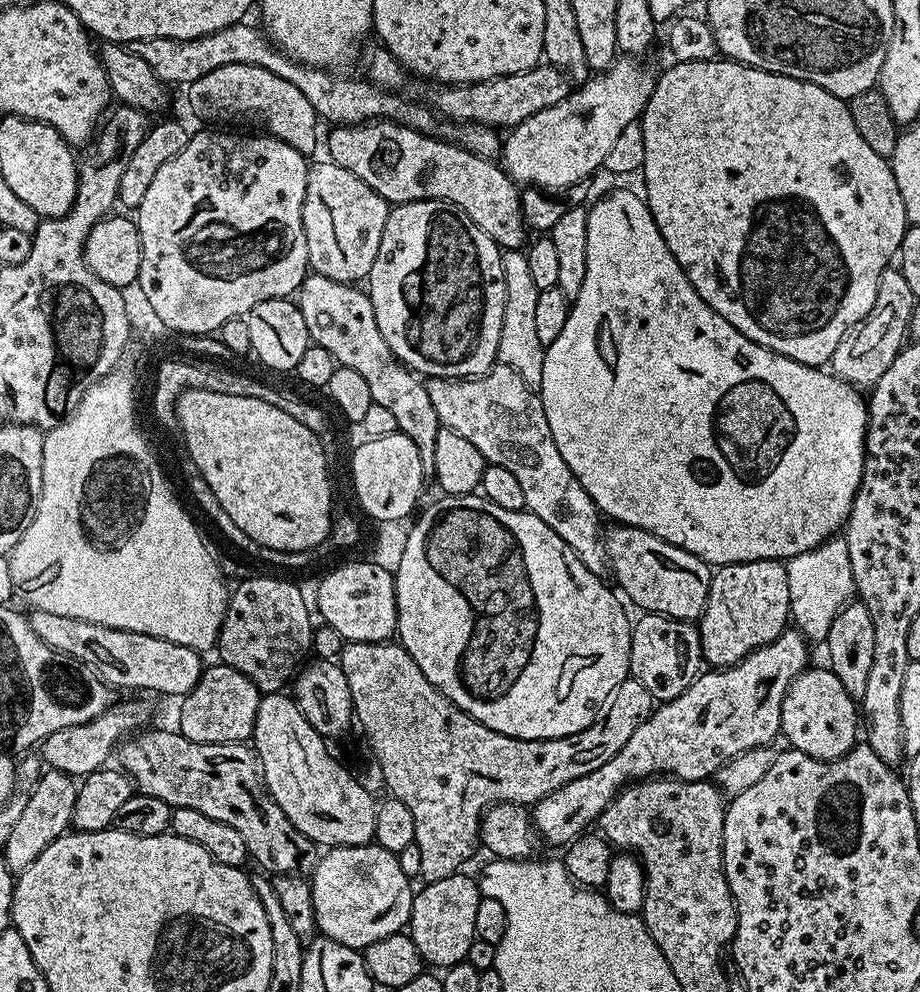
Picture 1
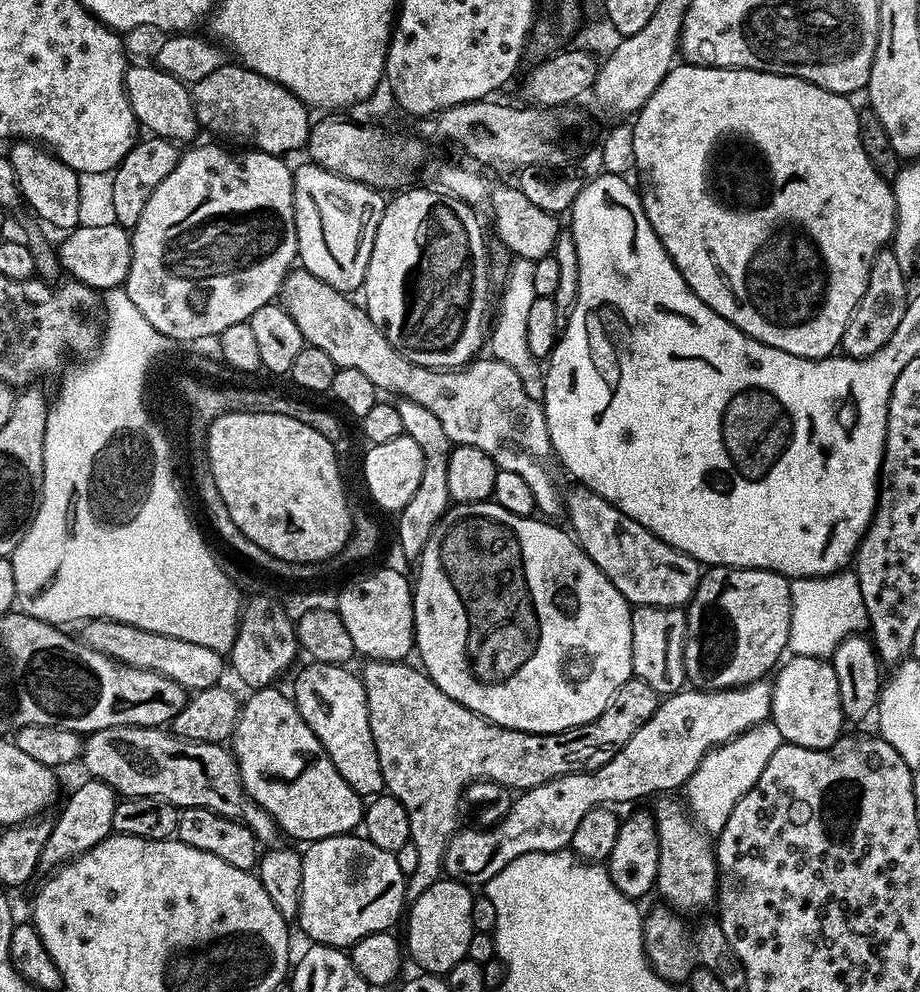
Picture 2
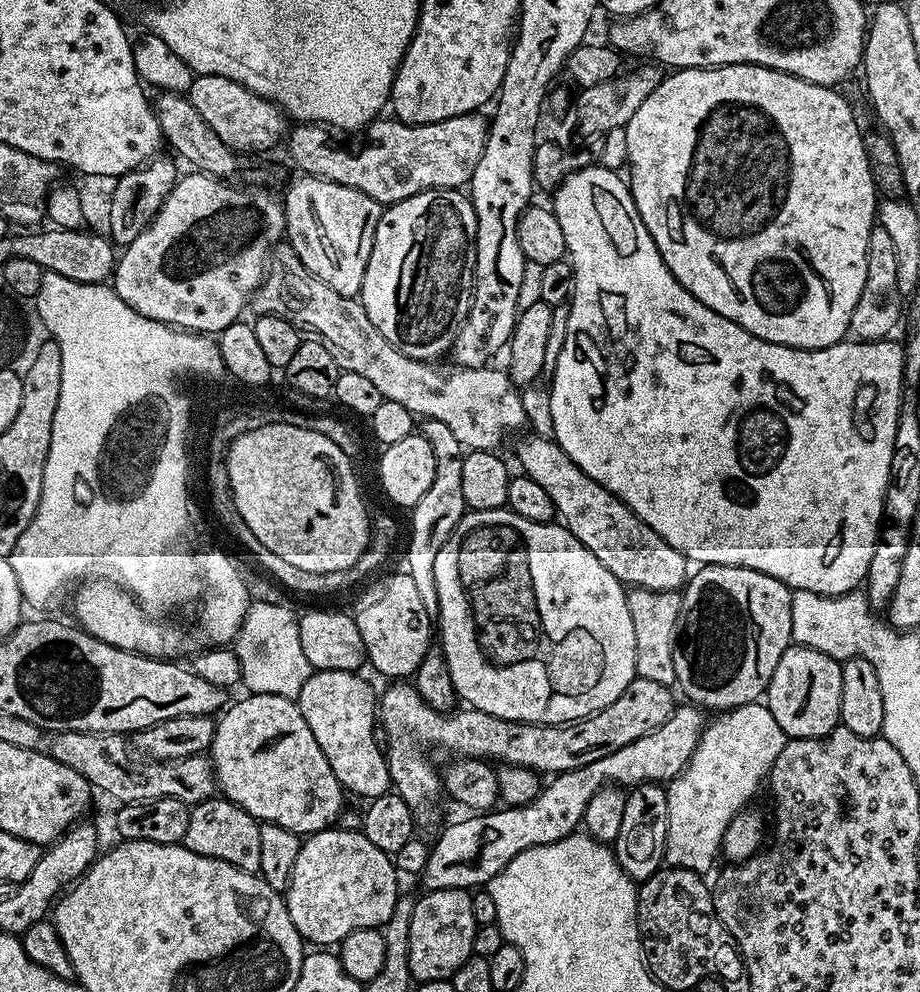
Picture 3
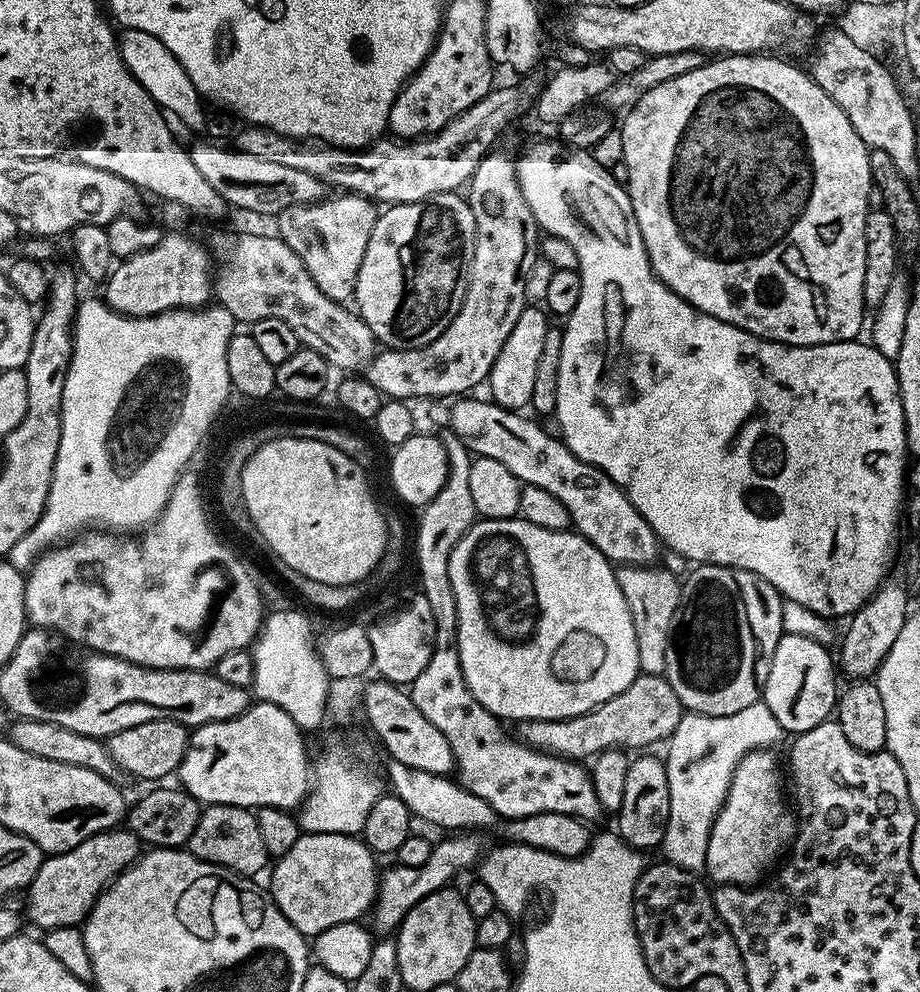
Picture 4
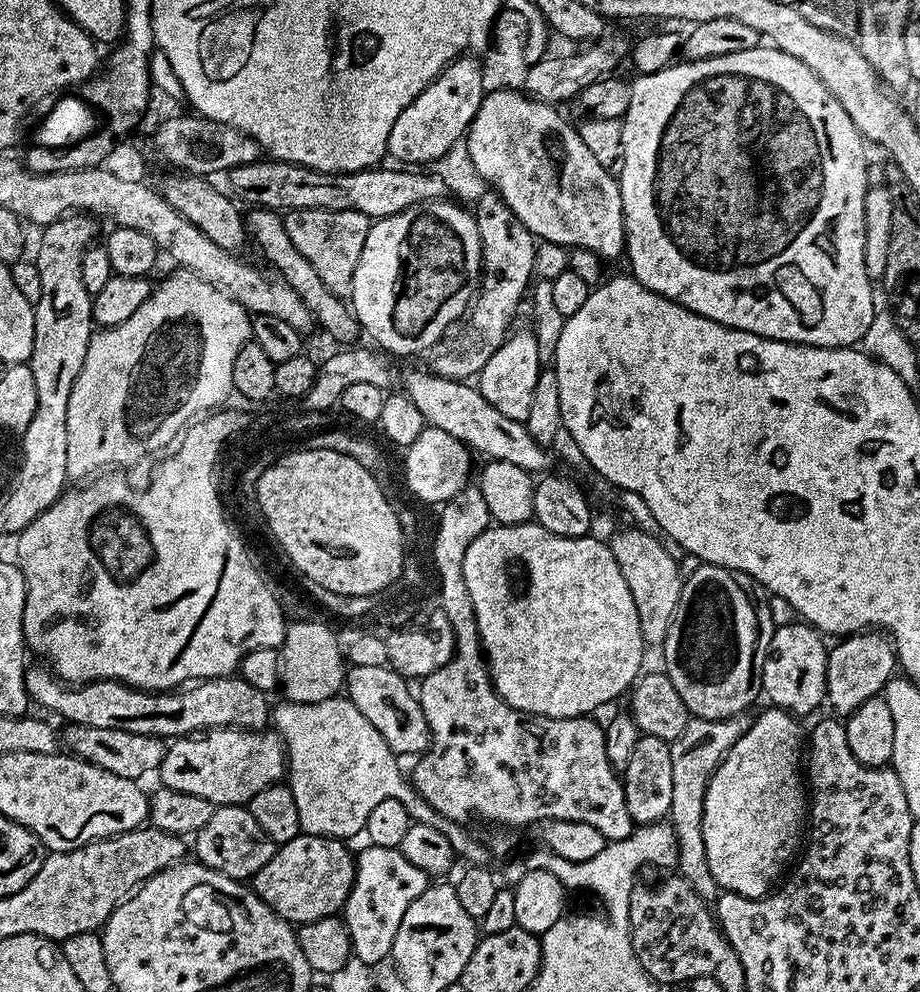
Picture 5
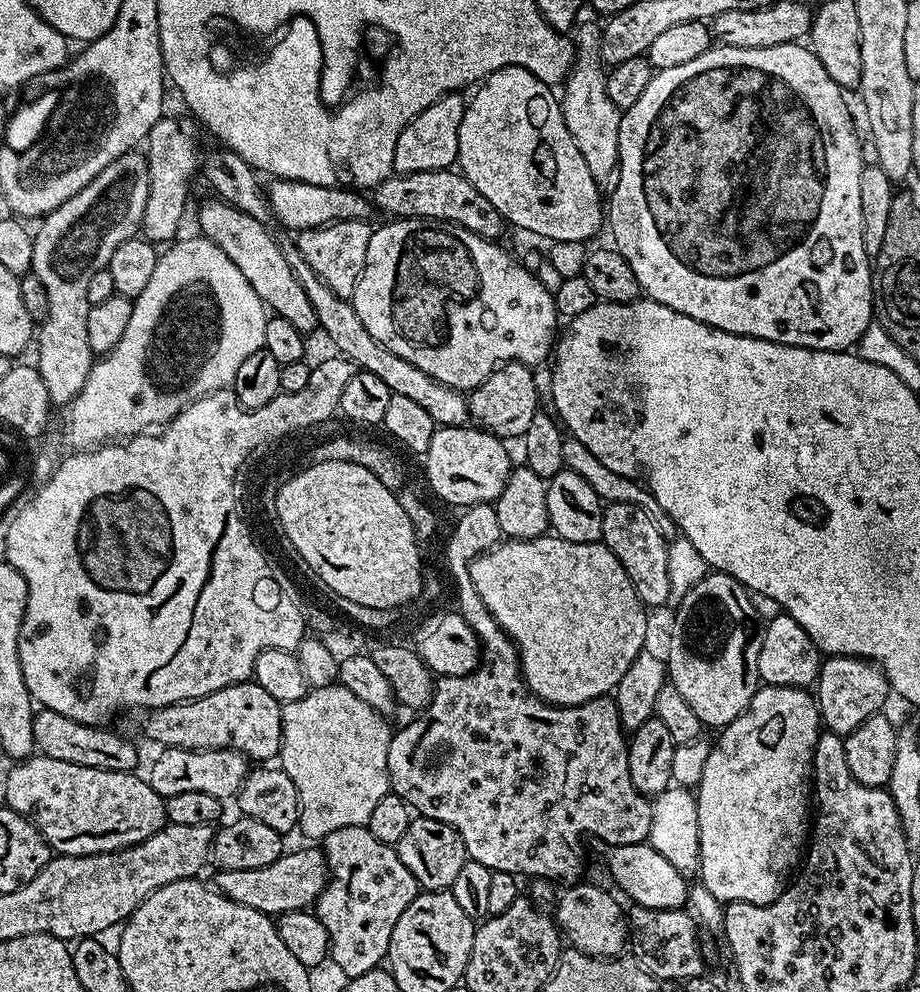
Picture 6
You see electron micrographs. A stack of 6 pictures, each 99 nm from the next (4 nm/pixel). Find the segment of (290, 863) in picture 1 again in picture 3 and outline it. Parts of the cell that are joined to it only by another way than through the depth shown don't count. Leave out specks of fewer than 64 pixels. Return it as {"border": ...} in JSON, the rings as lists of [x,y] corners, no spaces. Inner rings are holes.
{"border":[[[57,732],[49,740],[52,741],[46,744],[48,755],[62,762],[62,766],[78,770],[78,774],[82,774],[97,793],[105,792],[120,804],[178,798],[191,806],[201,800],[213,799],[218,792],[212,761],[204,754],[181,760],[150,760],[143,754],[137,754],[129,737],[119,732]]]}

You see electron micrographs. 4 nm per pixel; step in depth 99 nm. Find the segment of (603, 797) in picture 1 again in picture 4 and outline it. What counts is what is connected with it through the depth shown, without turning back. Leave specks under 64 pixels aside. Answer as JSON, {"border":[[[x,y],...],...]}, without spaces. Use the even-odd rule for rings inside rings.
{"border":[[[461,831],[459,834],[448,834],[444,837],[446,838],[441,844],[437,843],[433,847],[430,858],[426,858],[422,866],[397,863],[396,868],[388,868],[385,872],[383,869],[379,873],[376,902],[370,909],[373,924],[371,927],[377,933],[395,933],[404,921],[404,915],[418,902],[422,902],[422,898],[434,894],[439,888],[449,887],[459,872],[464,872],[467,868],[475,869],[479,865],[486,851],[486,843],[484,844],[483,840],[485,837],[479,831]]]}

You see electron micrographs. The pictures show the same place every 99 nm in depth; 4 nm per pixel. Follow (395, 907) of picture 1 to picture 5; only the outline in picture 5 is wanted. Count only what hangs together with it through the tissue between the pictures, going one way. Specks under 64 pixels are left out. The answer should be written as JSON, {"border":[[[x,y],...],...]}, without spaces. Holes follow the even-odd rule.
{"border":[[[295,836],[290,842],[277,847],[274,858],[270,858],[270,862],[266,862],[266,866],[262,866],[262,870],[258,870],[258,874],[252,877],[251,887],[258,898],[262,898],[266,906],[270,906],[270,910],[274,910],[293,926],[309,924],[323,916],[335,916],[343,909],[356,873],[354,852],[348,846],[345,841],[336,840],[332,836]]]}

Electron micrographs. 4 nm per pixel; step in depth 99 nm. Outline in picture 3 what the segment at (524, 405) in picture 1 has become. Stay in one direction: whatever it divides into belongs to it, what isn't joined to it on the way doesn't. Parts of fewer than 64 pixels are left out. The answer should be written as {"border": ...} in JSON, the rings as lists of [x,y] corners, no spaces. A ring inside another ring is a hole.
{"border":[[[281,242],[272,249],[264,281],[256,287],[256,293],[252,295],[250,301],[250,308],[251,311],[254,310],[253,313],[256,316],[282,318],[286,322],[290,322],[290,326],[294,326],[301,337],[326,346],[326,350],[330,350],[330,358],[334,358],[334,362],[338,362],[341,370],[363,374],[378,389],[378,394],[382,394],[385,400],[406,406],[406,410],[410,410],[413,417],[446,422],[446,426],[453,432],[454,438],[458,438],[458,442],[464,445],[465,449],[499,449],[498,446],[503,442],[507,432],[516,432],[520,427],[525,427],[526,419],[522,410],[522,398],[517,387],[509,379],[507,371],[500,369],[499,372],[498,369],[492,368],[493,366],[435,368],[437,366],[435,363],[415,360],[406,354],[397,352],[394,346],[390,346],[390,342],[386,342],[386,338],[382,338],[382,334],[376,329],[374,322],[370,322],[364,305],[360,303],[359,299],[338,294],[338,290],[330,290],[330,286],[326,286],[326,282],[314,278],[314,274],[310,274],[310,270],[306,270],[306,266],[302,266],[298,254],[294,254],[291,244],[287,242]]]}

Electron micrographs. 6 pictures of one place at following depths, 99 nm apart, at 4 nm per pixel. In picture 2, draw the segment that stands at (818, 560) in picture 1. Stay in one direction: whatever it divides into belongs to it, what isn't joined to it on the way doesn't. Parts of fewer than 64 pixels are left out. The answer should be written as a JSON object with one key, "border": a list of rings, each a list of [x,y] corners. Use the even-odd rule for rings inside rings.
{"border":[[[841,570],[829,576],[801,576],[791,581],[790,590],[790,634],[788,635],[787,651],[792,656],[831,657],[832,651],[842,640],[853,634],[860,634],[868,628],[866,602],[862,602],[862,590],[858,586],[855,571]]]}

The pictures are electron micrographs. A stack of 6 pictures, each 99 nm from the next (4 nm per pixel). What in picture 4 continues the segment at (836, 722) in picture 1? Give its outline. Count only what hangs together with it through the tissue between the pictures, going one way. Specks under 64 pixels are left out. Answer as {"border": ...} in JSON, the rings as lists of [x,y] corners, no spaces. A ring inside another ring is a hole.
{"border":[[[789,632],[781,636],[778,646],[774,646],[774,658],[770,662],[770,674],[766,674],[762,702],[770,706],[770,714],[778,718],[785,733],[799,734],[814,730],[814,726],[835,713],[838,668],[834,663],[833,653],[831,656],[824,647],[821,641],[802,638],[802,634]]]}

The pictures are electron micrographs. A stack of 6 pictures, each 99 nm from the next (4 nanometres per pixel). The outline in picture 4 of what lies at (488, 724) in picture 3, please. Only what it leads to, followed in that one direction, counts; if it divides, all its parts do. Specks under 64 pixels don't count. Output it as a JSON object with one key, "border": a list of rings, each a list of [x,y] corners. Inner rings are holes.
{"border":[[[639,675],[622,690],[606,702],[594,706],[586,714],[571,716],[568,720],[526,720],[519,725],[519,739],[539,752],[549,752],[555,756],[564,756],[577,762],[595,758],[608,748],[648,750],[651,744],[667,741],[678,730],[678,722],[685,714],[685,706],[674,694],[667,676]]]}

